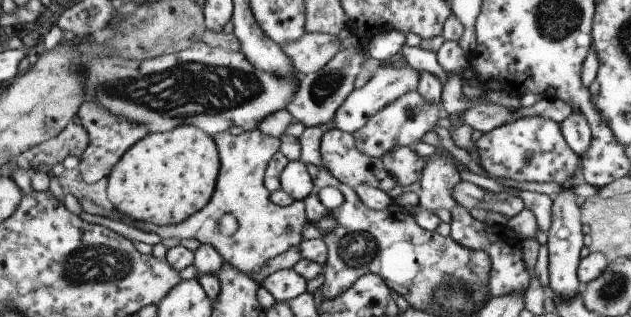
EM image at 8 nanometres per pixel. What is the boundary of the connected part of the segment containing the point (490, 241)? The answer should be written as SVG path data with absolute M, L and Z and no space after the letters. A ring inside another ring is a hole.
M464 206L456 207L450 213L452 215L450 223L452 239L471 250L484 250L491 257L493 263L489 279L491 299L526 291L530 285L530 273L526 269L526 263L524 263L521 237L507 227L491 226L474 219Z

